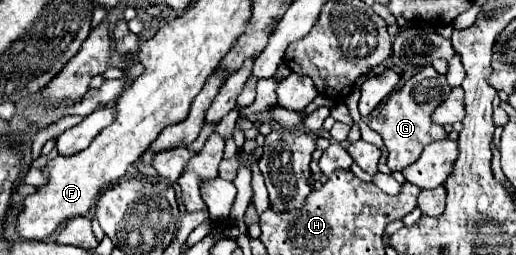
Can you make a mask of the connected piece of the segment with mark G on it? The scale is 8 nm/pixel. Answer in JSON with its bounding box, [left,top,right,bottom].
[370,65,452,172]

